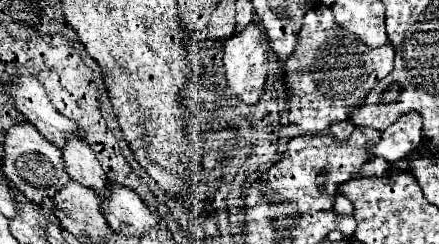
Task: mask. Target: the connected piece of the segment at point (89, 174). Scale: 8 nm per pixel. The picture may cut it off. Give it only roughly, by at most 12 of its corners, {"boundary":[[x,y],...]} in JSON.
{"boundary":[[68,137],[62,147],[66,173],[98,195],[106,173],[90,143]]}

